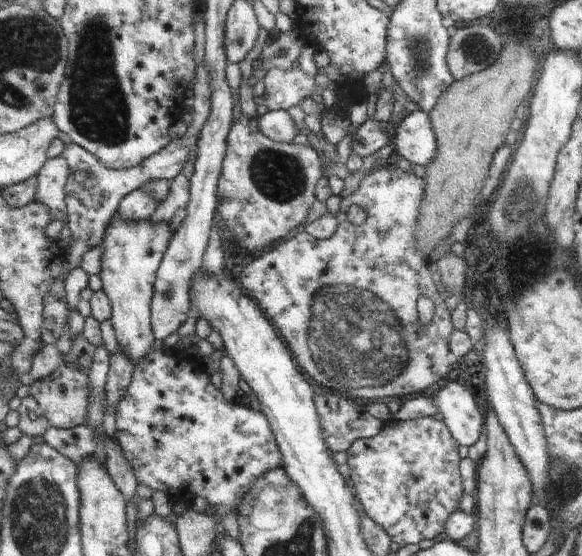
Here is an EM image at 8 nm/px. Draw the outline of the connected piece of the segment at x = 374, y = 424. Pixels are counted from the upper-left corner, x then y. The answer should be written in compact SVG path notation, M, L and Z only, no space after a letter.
M321 393L316 396L316 407L320 414L324 439L332 452L347 452L356 440L374 437L383 427L382 422L368 411L367 406L359 406L347 396L338 398L335 393Z

